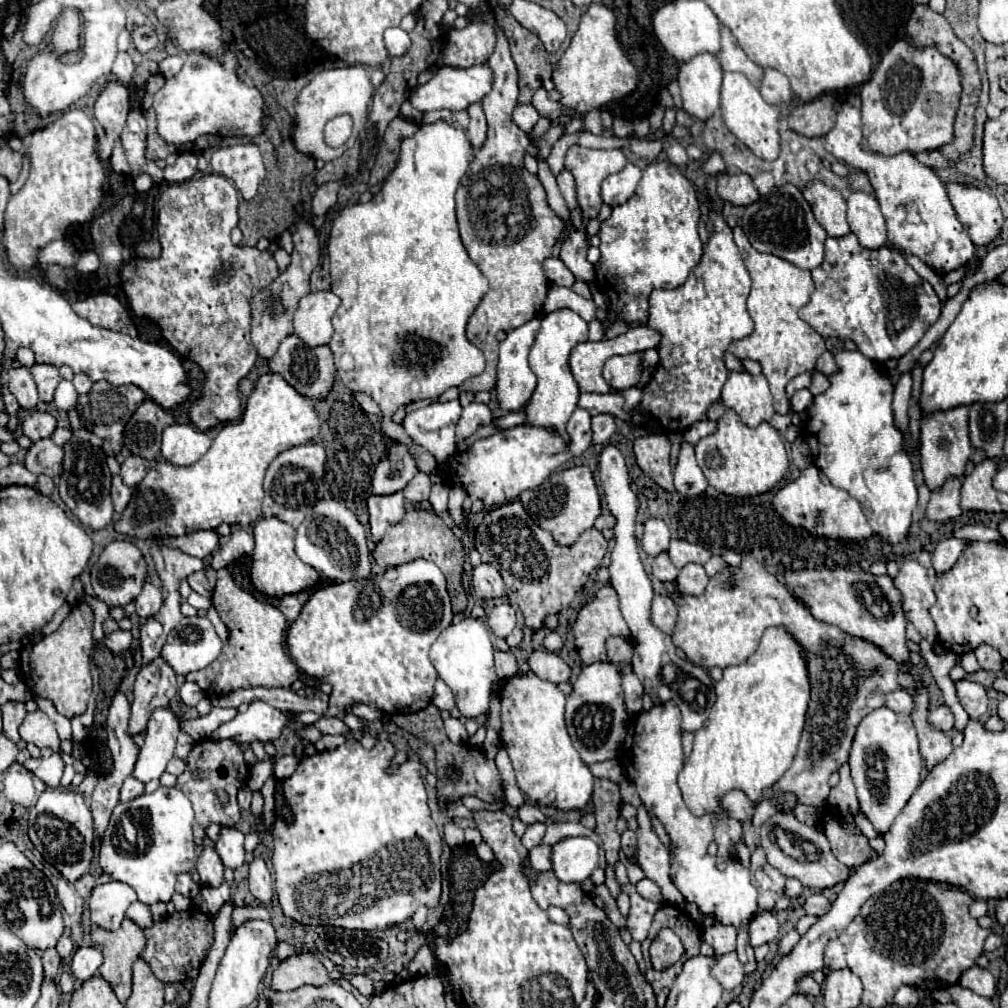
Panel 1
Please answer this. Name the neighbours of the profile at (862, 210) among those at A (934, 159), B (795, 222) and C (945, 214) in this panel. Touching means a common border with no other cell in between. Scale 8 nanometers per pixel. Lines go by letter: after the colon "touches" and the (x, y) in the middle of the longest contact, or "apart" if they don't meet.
A: apart
B: apart
C: touches (883, 217)

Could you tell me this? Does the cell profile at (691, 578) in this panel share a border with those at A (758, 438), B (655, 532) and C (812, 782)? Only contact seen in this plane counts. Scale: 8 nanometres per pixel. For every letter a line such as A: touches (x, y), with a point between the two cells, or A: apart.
A: apart
B: apart
C: touches (701, 593)

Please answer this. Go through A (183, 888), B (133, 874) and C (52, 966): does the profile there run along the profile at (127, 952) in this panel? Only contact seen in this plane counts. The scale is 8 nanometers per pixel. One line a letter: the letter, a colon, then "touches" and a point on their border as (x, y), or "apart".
A: apart
B: apart
C: apart

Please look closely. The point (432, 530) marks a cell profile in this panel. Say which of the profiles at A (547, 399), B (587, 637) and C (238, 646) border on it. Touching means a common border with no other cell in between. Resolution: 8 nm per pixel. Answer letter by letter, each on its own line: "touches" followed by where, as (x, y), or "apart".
A: apart
B: apart
C: apart

